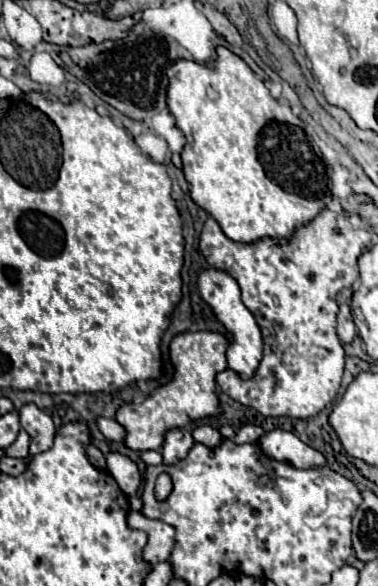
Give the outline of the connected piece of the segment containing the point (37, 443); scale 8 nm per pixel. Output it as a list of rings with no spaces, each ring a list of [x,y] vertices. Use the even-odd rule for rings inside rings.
[[[28,403],[20,409],[19,419],[21,428],[31,438],[29,451],[32,456],[52,447],[56,427],[54,427],[52,417],[48,415],[48,412],[38,408],[34,403]]]

